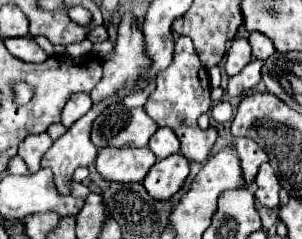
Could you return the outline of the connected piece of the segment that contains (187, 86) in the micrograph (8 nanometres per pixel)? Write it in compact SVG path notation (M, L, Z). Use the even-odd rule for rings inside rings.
M179 36L175 42L175 60L167 70L163 70L157 76L155 90L151 92L151 96L147 98L143 108L159 126L167 126L177 134L177 138L181 140L181 154L193 162L203 162L209 156L209 152L215 144L215 138L217 138L215 128L201 130L197 126L197 118L211 110L209 92L211 92L209 74L207 74L205 66L201 64L191 38Z

